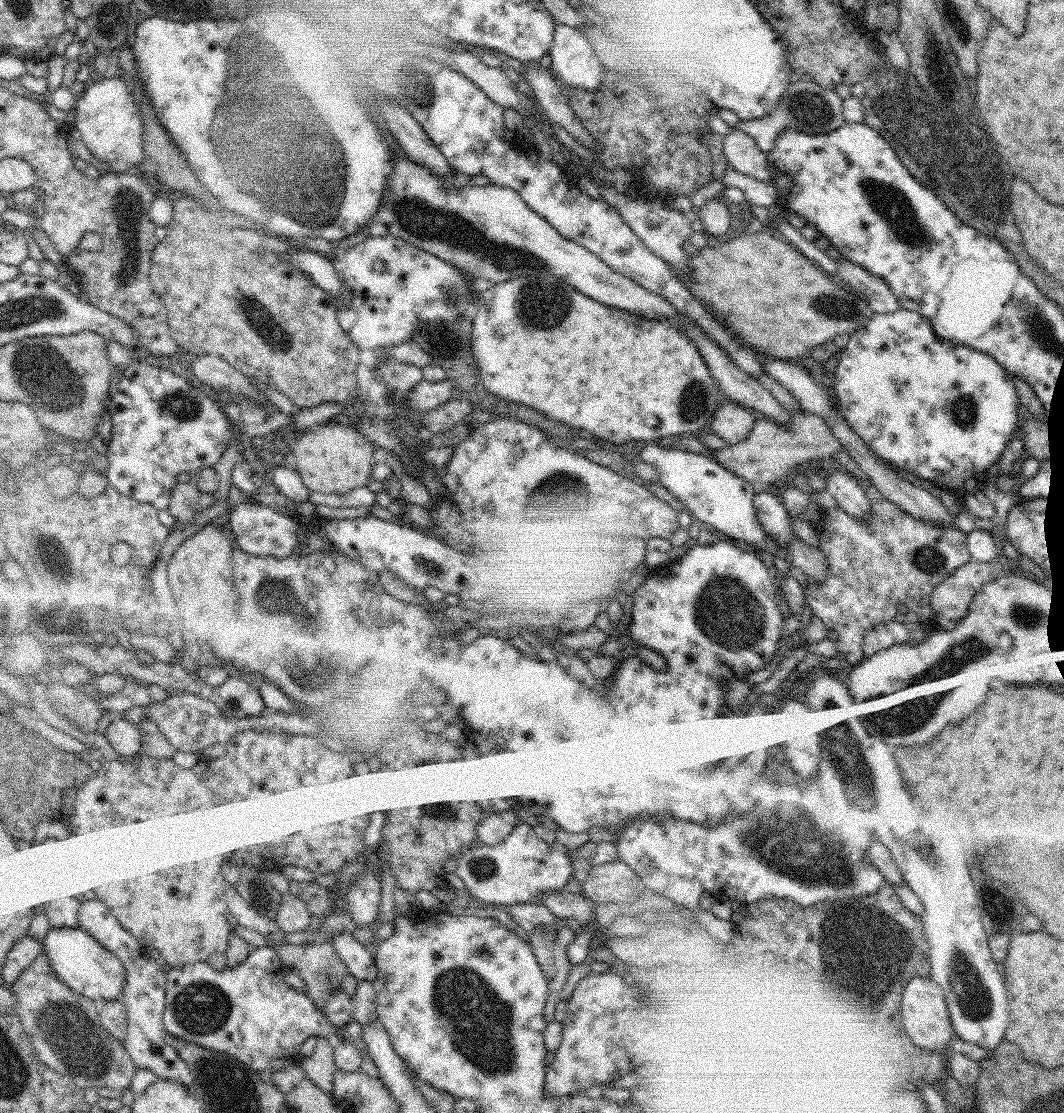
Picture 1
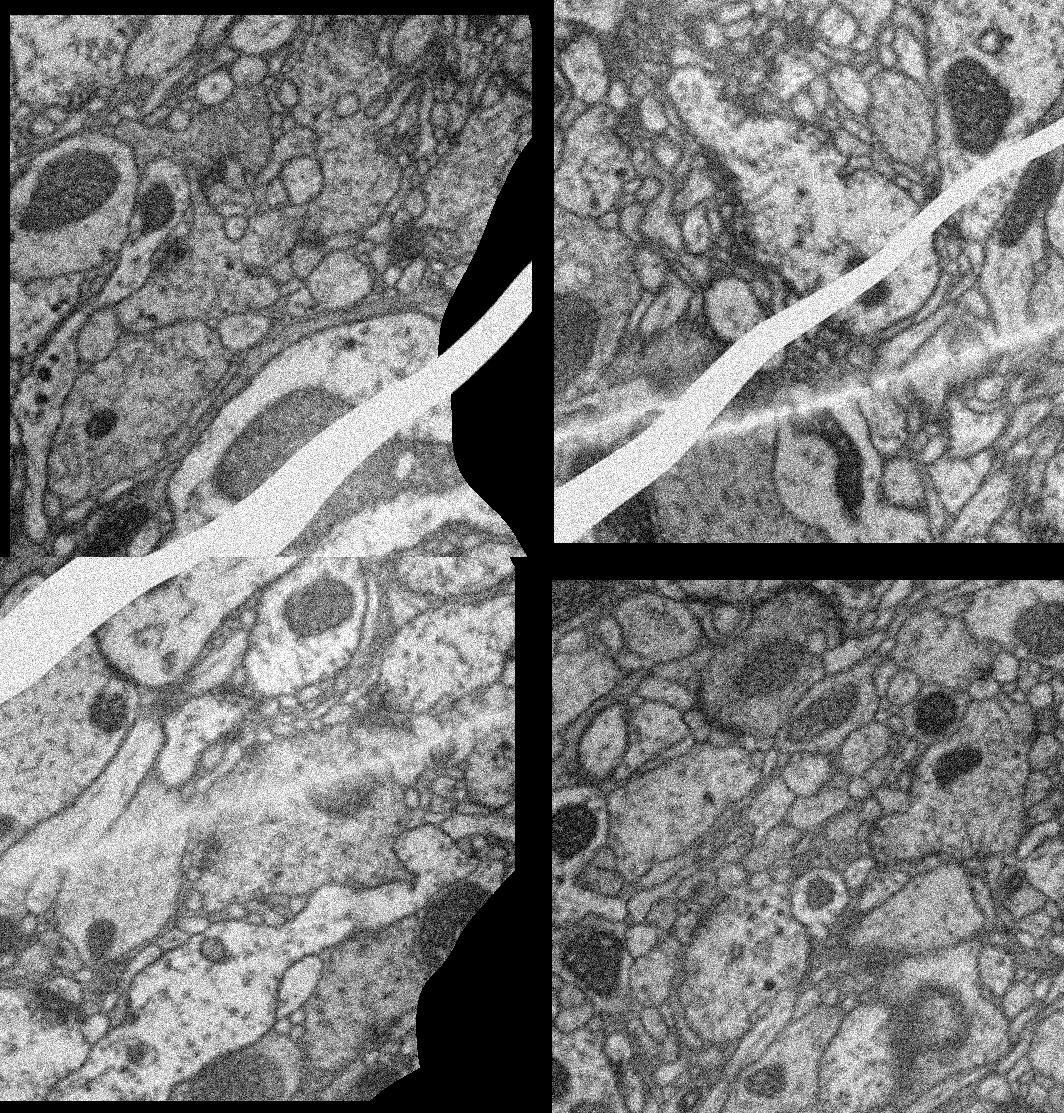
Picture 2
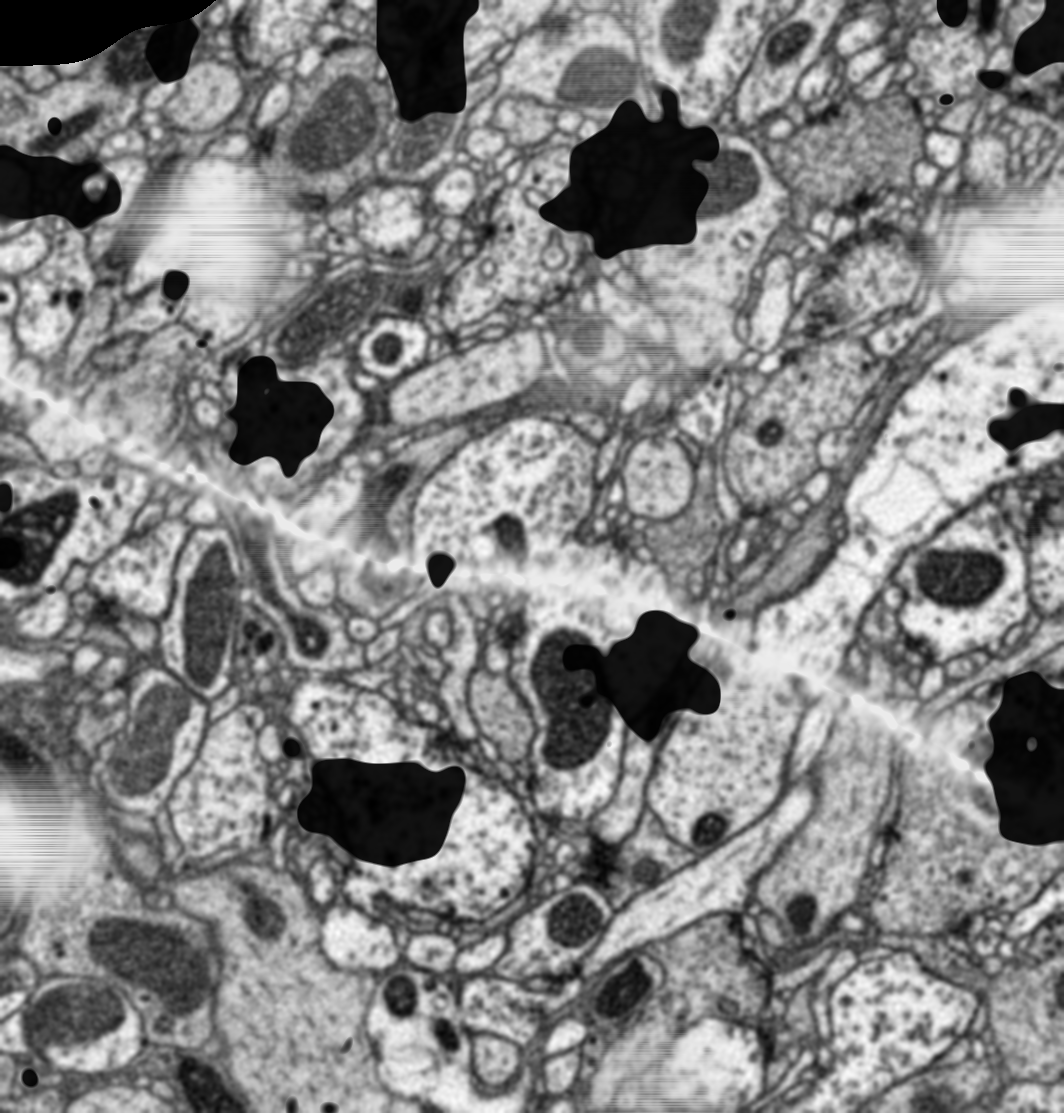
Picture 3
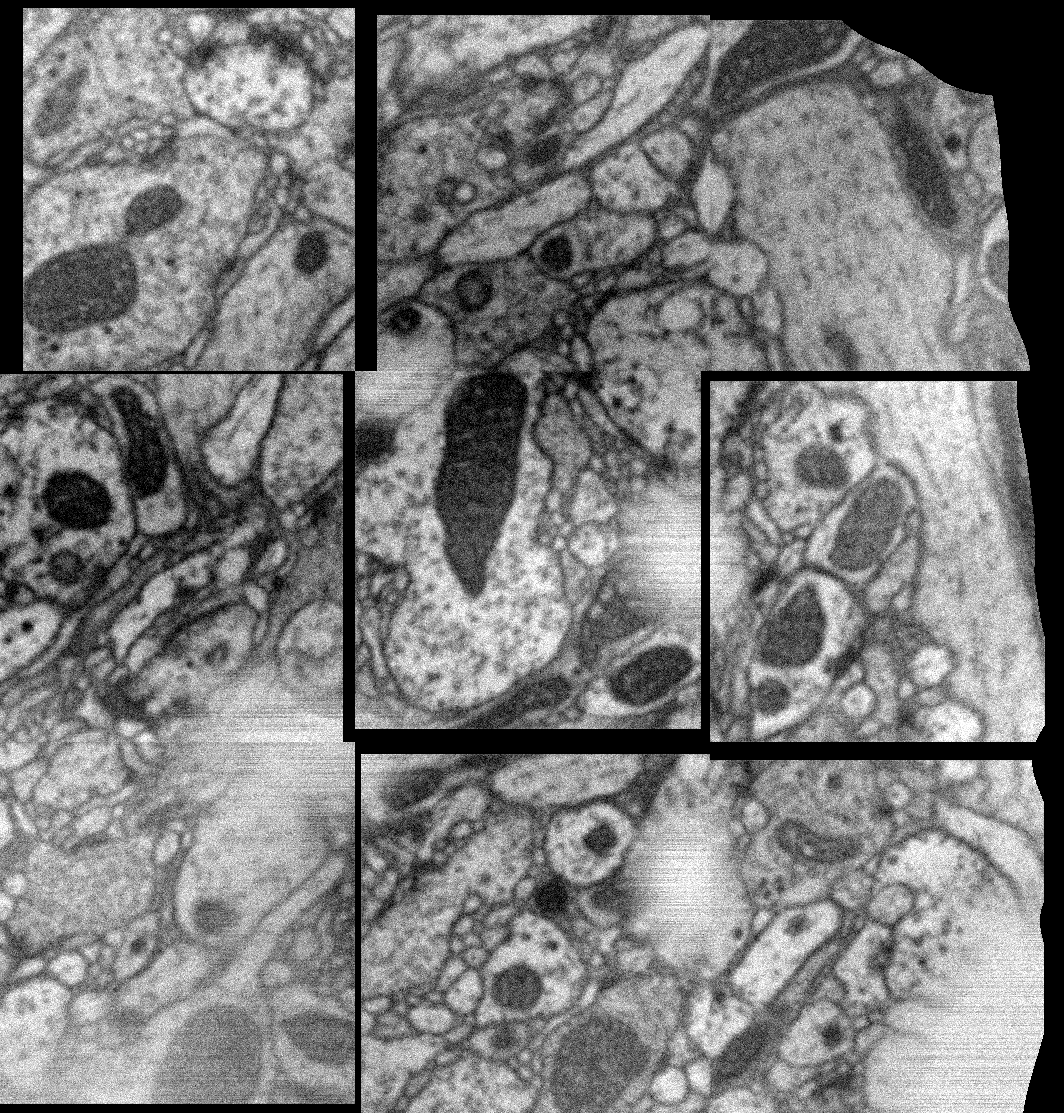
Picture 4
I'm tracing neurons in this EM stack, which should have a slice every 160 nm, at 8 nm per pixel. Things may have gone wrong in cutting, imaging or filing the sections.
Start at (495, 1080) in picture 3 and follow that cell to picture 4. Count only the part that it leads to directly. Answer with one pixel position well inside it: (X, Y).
(669, 149)

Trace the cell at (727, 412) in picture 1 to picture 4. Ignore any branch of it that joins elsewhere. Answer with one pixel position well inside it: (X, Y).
(497, 307)

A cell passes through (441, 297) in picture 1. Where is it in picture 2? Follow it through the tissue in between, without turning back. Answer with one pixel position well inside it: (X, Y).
(143, 544)

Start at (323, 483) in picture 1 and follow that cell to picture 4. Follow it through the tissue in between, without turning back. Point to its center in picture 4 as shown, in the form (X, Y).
(319, 649)

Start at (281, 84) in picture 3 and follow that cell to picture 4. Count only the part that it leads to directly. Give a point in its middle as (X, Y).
(667, 1085)

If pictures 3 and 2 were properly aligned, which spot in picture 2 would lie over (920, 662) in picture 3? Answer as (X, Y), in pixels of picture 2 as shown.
(256, 687)

